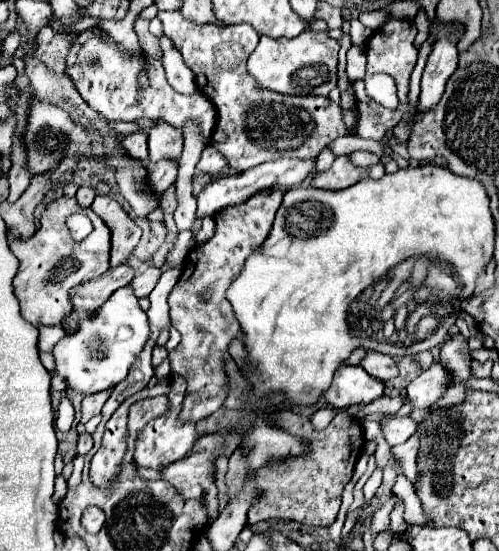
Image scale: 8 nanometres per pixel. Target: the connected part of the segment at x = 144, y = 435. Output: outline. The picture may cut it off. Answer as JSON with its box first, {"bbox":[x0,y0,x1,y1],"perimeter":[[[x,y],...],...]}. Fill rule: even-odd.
{"bbox":[135,394,199,472],"perimeter":[[[167,394],[167,398],[169,398],[169,402],[171,402],[169,414],[163,416],[163,418],[157,418],[157,420],[153,420],[153,422],[149,422],[149,424],[141,430],[141,434],[139,434],[139,438],[137,438],[135,462],[137,462],[137,466],[141,466],[141,468],[151,468],[151,470],[159,470],[159,472],[165,470],[169,464],[181,460],[181,458],[193,448],[193,444],[195,444],[197,438],[199,438],[199,432],[197,432],[197,428],[195,428],[195,422],[191,422],[191,420],[181,420],[181,418],[179,418],[179,414],[181,414],[181,404],[183,404],[185,394]]]}

